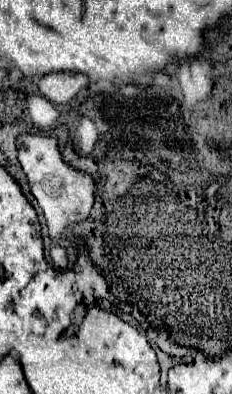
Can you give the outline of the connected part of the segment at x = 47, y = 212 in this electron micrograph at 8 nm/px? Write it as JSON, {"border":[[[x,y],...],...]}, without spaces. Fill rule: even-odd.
{"border":[[[20,135],[18,137],[18,161],[28,175],[28,185],[32,195],[36,197],[40,209],[44,211],[46,225],[50,231],[50,257],[56,269],[68,269],[68,253],[62,247],[62,237],[78,223],[86,221],[92,205],[94,205],[94,181],[90,175],[76,171],[74,167],[68,167],[58,151],[58,141],[52,137],[42,135]]]}

